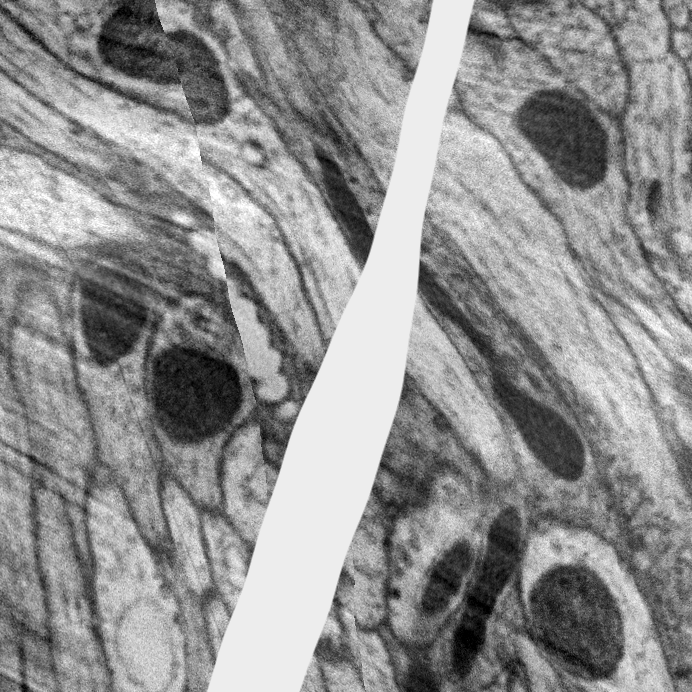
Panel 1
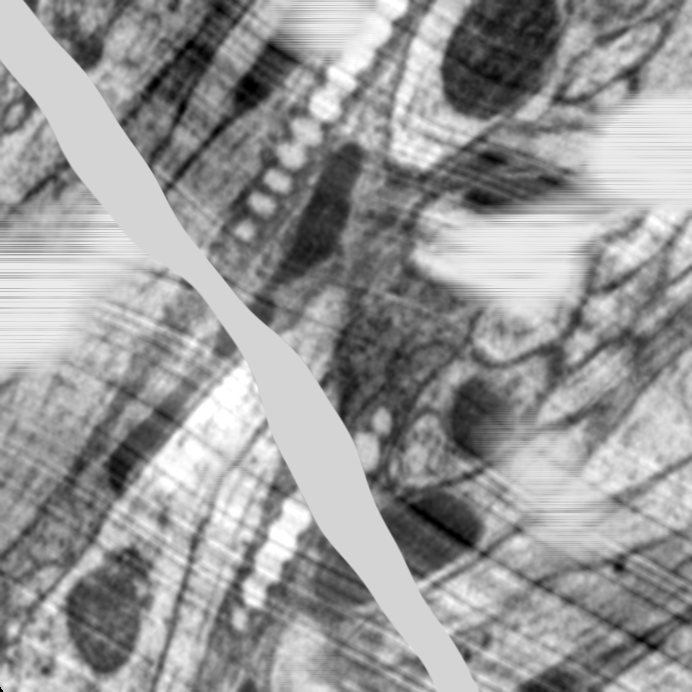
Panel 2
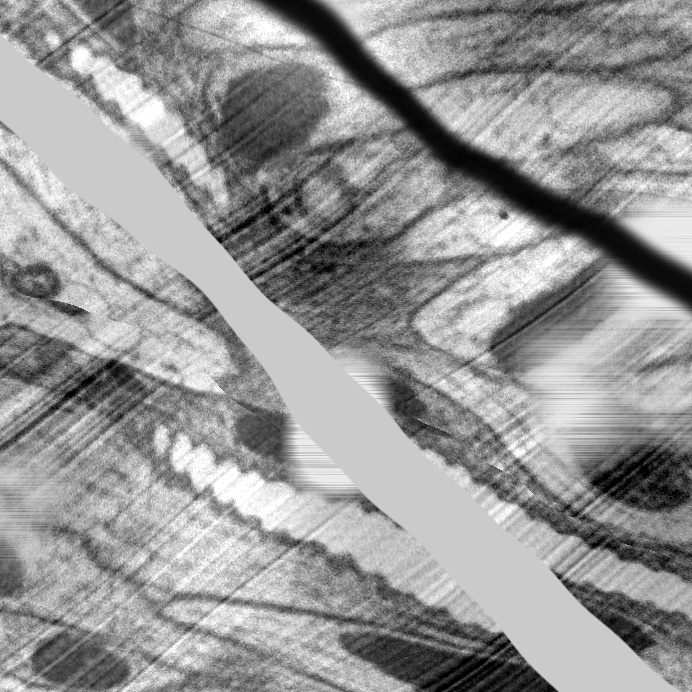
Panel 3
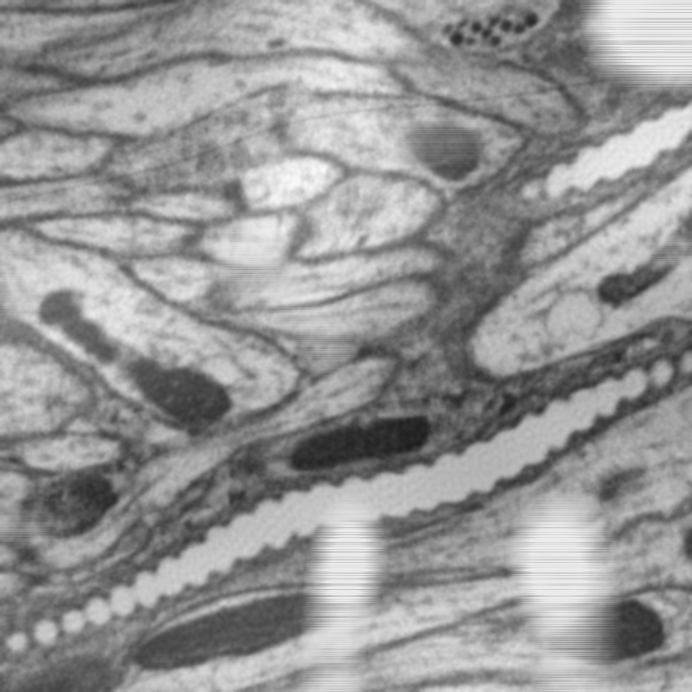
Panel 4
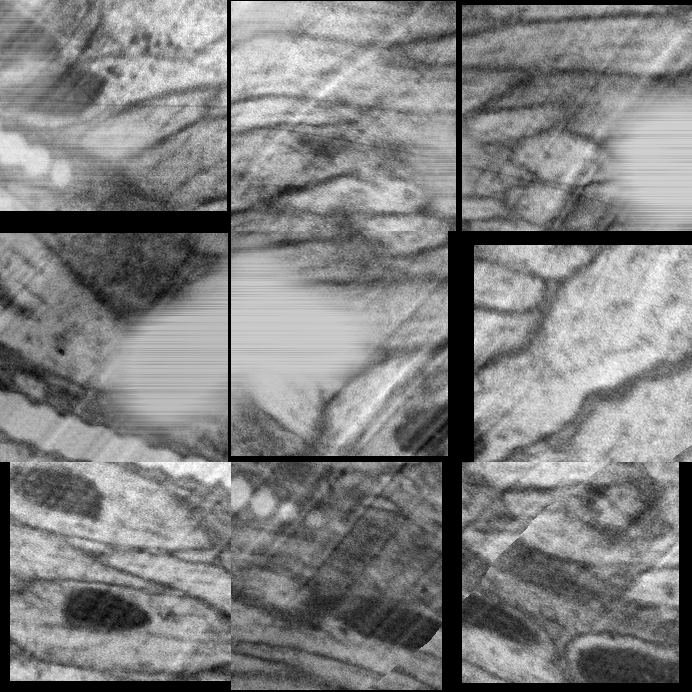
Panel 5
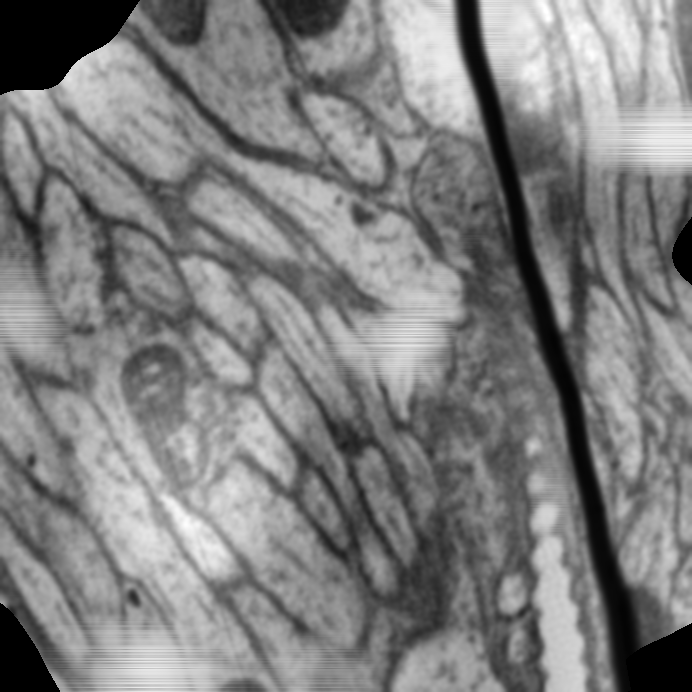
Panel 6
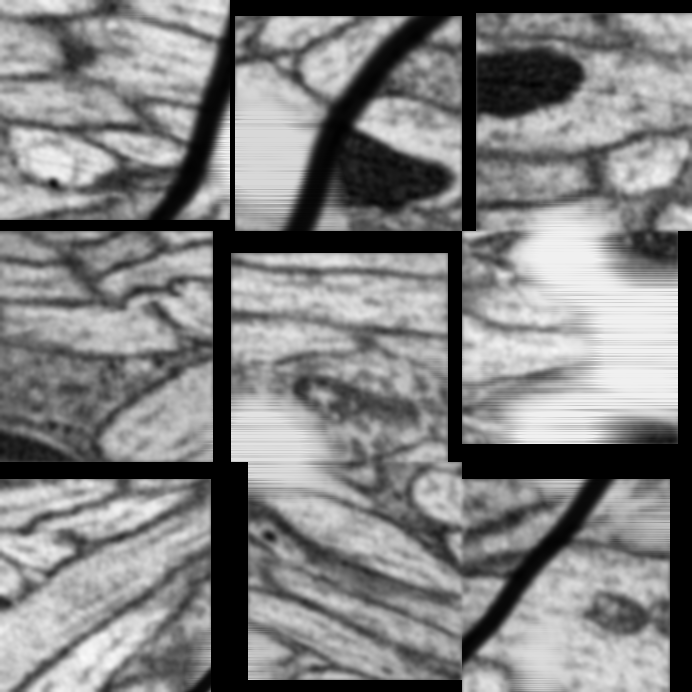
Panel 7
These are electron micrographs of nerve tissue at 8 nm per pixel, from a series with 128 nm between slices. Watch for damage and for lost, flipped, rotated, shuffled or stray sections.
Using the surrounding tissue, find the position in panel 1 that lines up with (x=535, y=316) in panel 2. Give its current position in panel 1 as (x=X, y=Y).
(x=252, y=464)

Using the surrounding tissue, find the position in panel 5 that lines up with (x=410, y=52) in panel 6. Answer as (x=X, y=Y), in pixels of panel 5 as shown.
(x=578, y=533)

